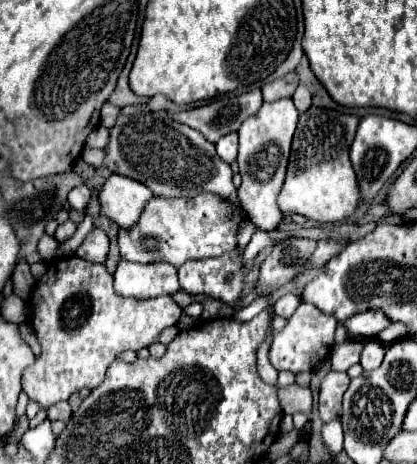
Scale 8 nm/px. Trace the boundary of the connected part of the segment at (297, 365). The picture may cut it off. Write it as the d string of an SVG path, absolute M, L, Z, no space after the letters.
M302 302L296 312L288 318L284 330L274 332L274 340L270 346L270 362L276 370L290 370L294 374L312 370L320 360L328 356L330 346L334 344L334 330L336 330L336 318L320 312L316 306Z

